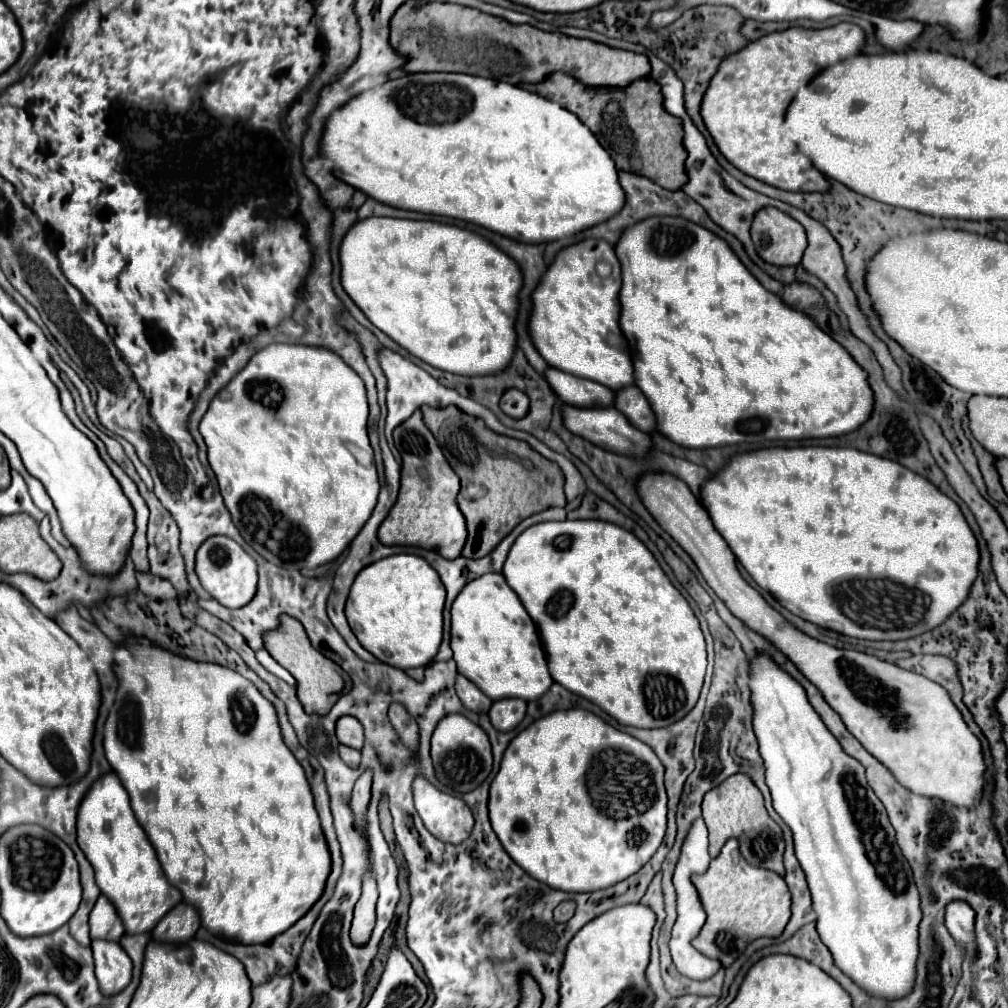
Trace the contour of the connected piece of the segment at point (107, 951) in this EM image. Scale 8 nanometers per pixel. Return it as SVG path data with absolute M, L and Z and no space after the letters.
M92 941L94 961L96 961L96 979L104 995L118 995L124 991L132 981L132 959L120 945L112 945L112 941Z

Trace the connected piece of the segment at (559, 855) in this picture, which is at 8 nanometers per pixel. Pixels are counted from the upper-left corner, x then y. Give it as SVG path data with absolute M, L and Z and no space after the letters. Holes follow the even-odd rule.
M566 709L534 721L510 741L504 751L500 771L490 785L488 809L492 829L496 831L506 853L528 875L560 891L598 891L620 883L650 861L666 831L666 803L664 765L646 743L614 729L586 709ZM606 749L608 763L592 763L592 759Z

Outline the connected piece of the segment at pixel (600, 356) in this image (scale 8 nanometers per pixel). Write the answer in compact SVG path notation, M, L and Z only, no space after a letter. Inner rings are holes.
M586 239L558 253L556 261L548 267L532 295L534 309L530 317L532 341L550 367L596 381L612 391L620 391L636 383L630 345L618 327L620 289L620 261L614 247L606 241ZM602 261L606 261L604 265L610 269L608 275L598 271Z

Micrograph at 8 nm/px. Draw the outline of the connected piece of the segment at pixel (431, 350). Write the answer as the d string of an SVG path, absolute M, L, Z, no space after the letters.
M370 217L370 219L362 219L360 225L356 225L356 229L352 229L352 233L348 233L348 237L344 237L342 247L340 247L340 263L342 263L342 287L344 291L352 297L352 301L364 311L364 315L380 329L384 331L390 339L394 339L398 345L402 345L406 351L410 351L412 355L416 355L418 359L422 359L424 363L448 371L448 373L456 373L456 375L464 375L464 377L484 377L484 375L494 375L504 371L514 353L516 353L516 317L518 317L518 307L520 307L520 299L518 293L522 289L524 283L524 275L520 265L506 255L504 251L500 251L498 247L494 247L490 241L486 241L482 235L470 231L470 229L462 229L456 225L446 225L446 223L436 223L436 221L414 221L414 219L392 219L392 217Z

